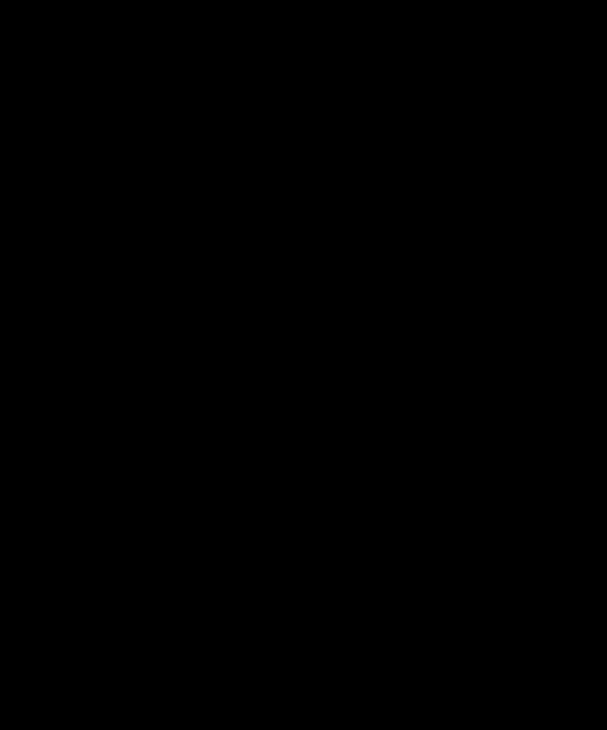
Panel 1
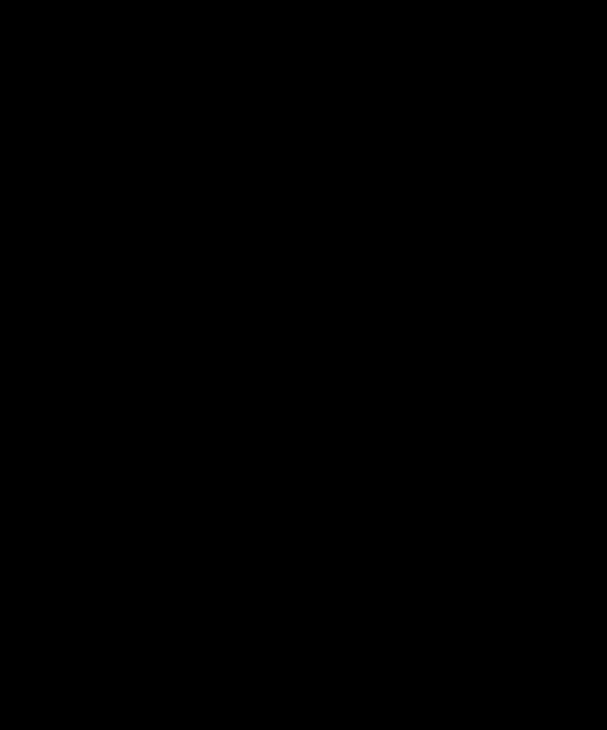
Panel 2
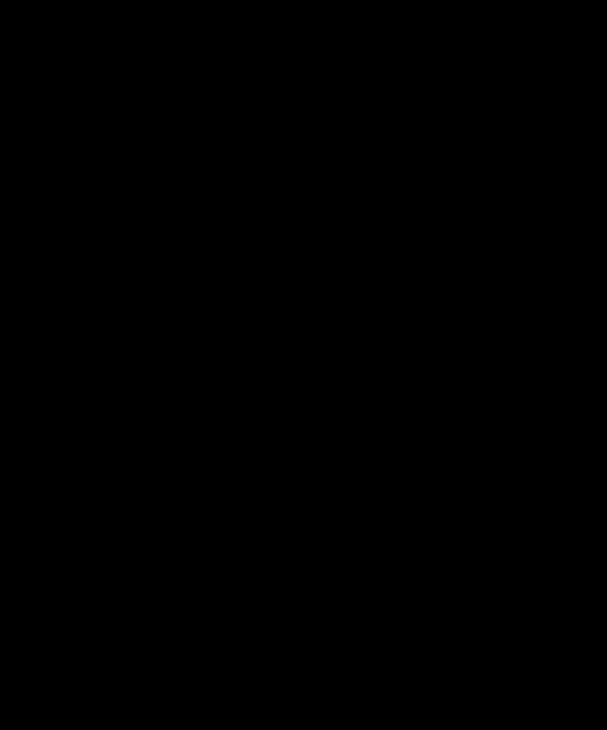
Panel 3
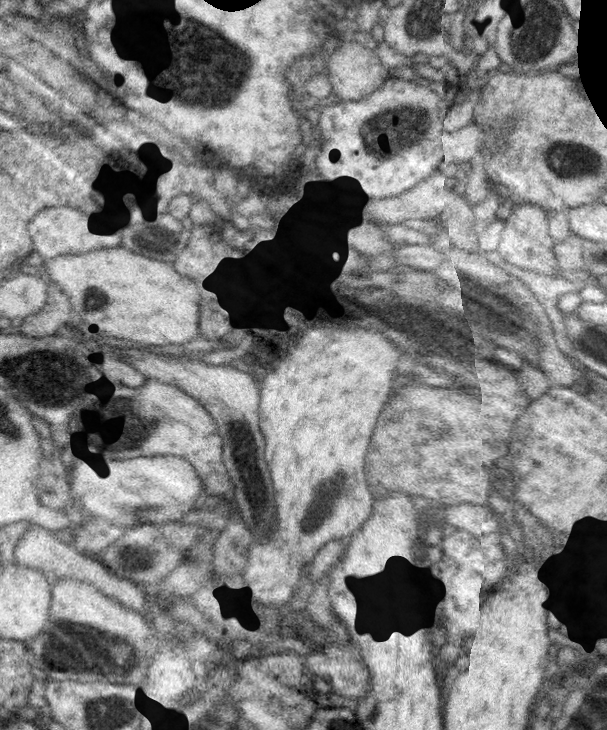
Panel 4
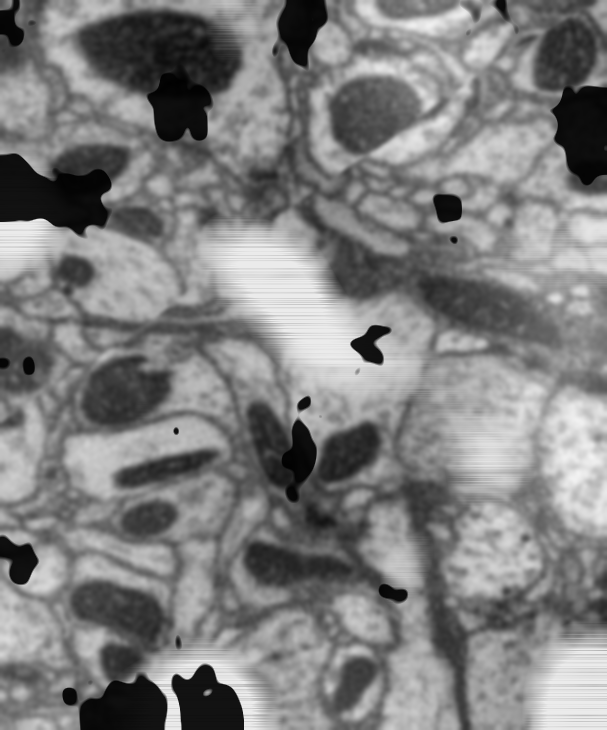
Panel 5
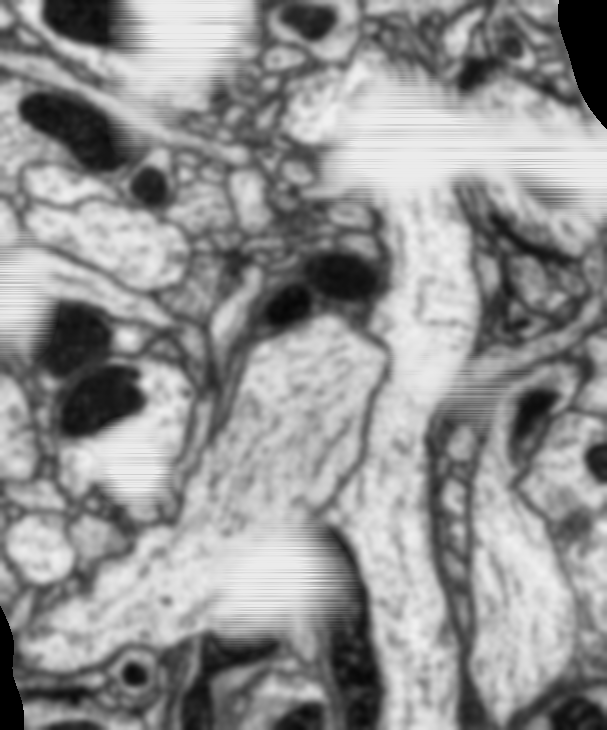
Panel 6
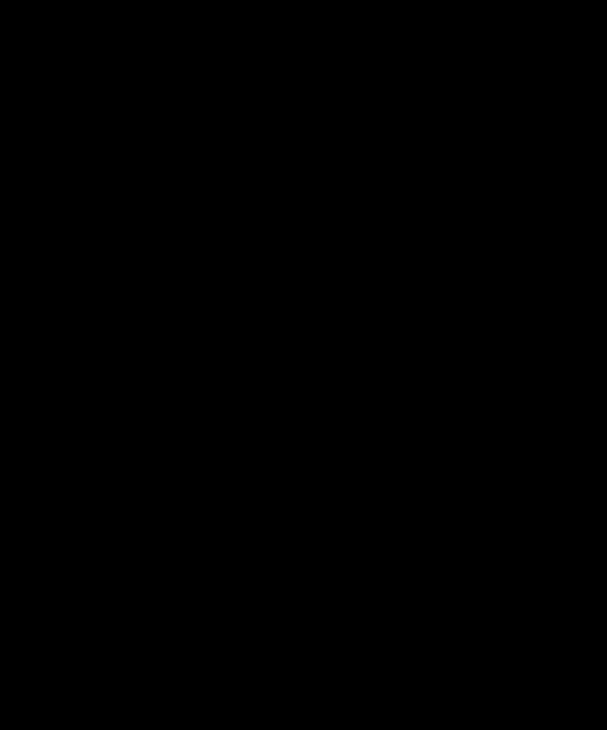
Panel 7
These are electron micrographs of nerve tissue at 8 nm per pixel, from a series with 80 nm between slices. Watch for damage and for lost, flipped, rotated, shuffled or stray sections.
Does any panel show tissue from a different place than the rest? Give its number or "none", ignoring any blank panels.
none

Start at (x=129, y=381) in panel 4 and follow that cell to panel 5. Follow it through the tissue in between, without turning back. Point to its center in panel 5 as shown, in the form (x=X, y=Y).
(x=67, y=335)

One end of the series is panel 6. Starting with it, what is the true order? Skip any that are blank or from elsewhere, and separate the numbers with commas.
6, 4, 5

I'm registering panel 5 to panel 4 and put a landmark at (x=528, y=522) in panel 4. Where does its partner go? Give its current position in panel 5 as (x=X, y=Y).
(x=560, y=523)

